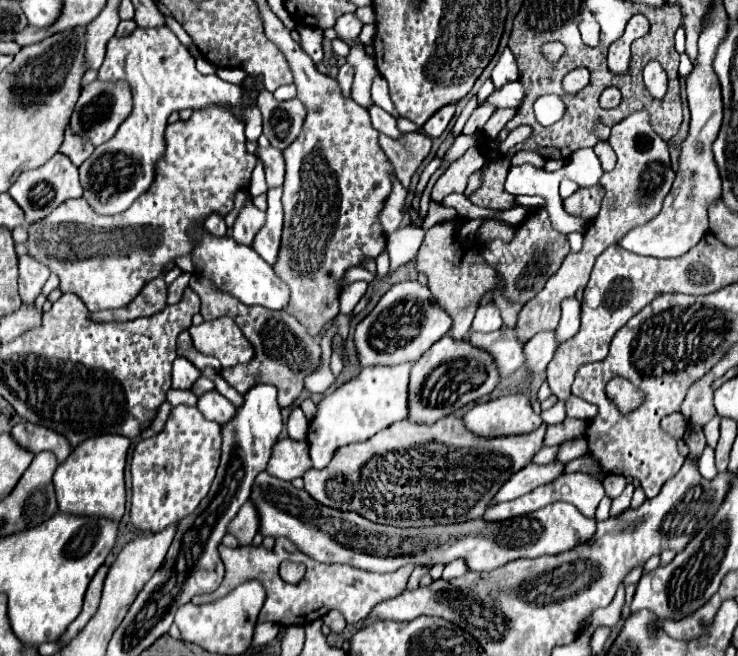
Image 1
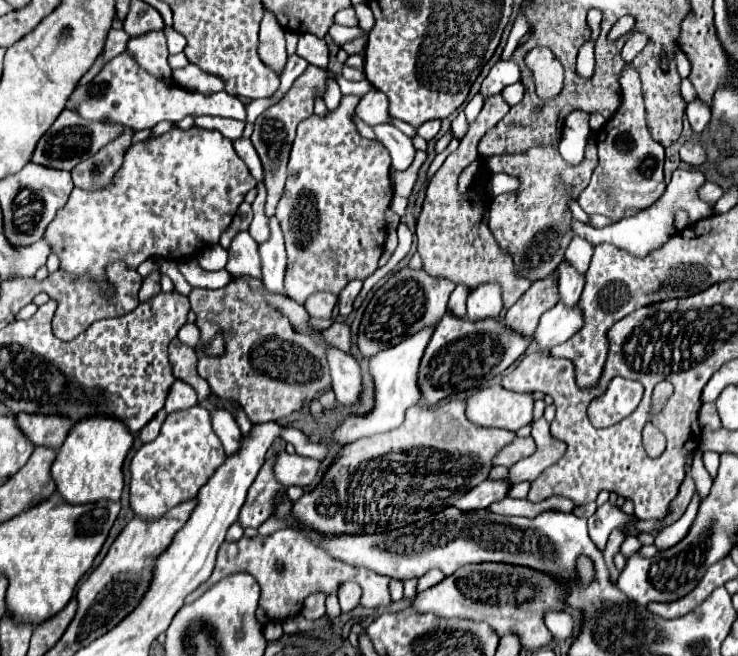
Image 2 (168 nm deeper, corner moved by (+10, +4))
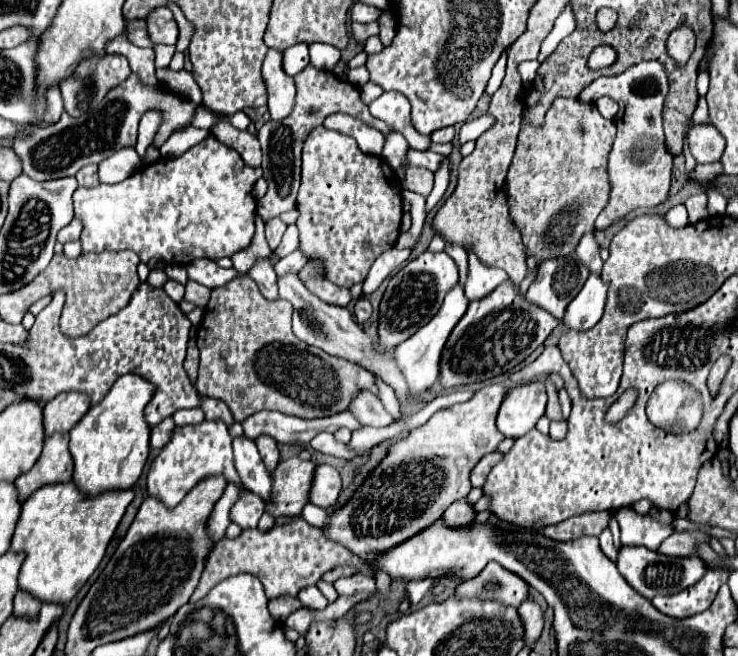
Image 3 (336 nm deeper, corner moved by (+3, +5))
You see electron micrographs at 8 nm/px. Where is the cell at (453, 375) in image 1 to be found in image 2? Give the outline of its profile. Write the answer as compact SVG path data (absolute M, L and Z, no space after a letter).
M450 312L436 324L434 336L426 346L422 364L418 368L418 388L426 406L436 406L440 400L474 390L492 380L496 374L502 374L516 358L522 356L530 338L522 338L512 330L504 328L500 320L480 320L470 322L466 318L450 316Z

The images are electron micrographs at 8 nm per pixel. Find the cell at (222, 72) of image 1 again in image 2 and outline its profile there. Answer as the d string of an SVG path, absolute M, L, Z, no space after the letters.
M188 64L182 70L174 70L174 78L178 82L178 86L186 88L186 90L194 90L194 92L218 92L224 88L224 80L216 74L208 74L204 70L200 70L196 64Z

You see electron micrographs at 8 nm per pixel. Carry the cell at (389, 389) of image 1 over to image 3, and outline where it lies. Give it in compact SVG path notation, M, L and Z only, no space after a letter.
M457 285L453 287L447 295L445 295L445 301L439 309L439 313L427 323L423 325L415 335L411 335L407 341L403 341L399 347L397 347L397 353L395 353L395 359L397 359L397 365L401 367L407 383L409 383L409 389L419 393L423 389L429 389L437 377L439 377L439 361L441 361L441 351L445 347L445 341L449 337L449 331L453 331L453 327L459 323L461 315L465 315L467 311L467 305L469 305L469 299L465 297L463 293L463 287Z

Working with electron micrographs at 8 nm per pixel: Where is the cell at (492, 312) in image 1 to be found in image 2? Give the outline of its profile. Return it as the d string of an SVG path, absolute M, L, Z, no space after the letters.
M484 284L468 294L468 318L478 322L486 318L498 318L502 310L500 288L496 284Z

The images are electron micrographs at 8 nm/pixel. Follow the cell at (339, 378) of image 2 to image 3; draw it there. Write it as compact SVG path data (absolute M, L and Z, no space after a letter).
M359 391L357 397L351 401L349 411L353 411L353 415L361 421L361 425L387 427L393 423L393 417L385 411L379 397L375 397L369 391Z

